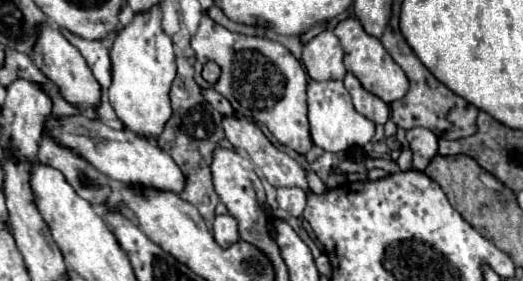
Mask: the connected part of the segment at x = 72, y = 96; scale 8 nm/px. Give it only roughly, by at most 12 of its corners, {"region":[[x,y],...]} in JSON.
{"region":[[41,25],[35,65],[79,111],[95,111],[101,87],[81,53]]}

